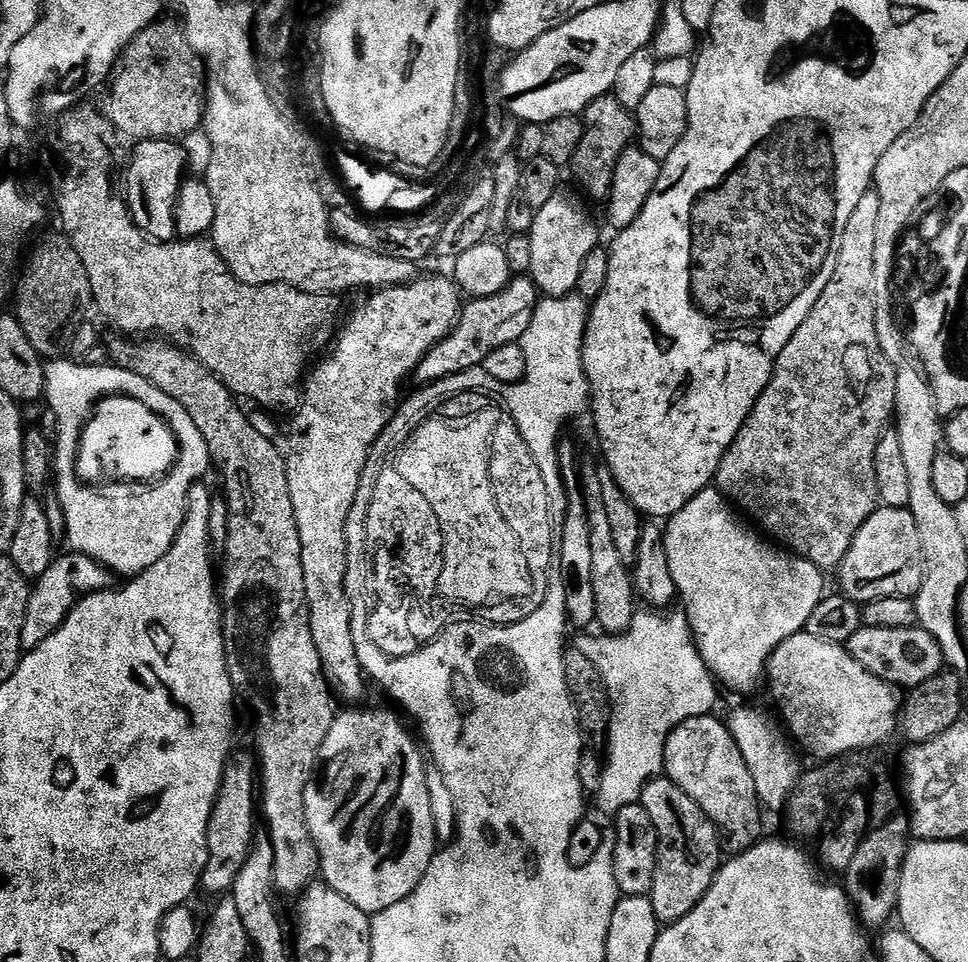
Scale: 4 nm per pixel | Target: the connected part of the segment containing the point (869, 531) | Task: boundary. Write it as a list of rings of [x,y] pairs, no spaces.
[[[877,507],[876,512],[866,518],[858,534],[854,534],[854,542],[850,542],[850,550],[846,550],[838,575],[839,591],[861,606],[878,598],[915,597],[924,577],[924,555],[914,514],[910,514],[907,508]]]

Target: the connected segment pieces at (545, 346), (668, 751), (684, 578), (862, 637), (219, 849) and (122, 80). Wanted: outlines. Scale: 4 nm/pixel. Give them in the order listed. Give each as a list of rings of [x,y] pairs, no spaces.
[[[577,294],[571,296],[543,297],[538,307],[535,308],[534,317],[530,320],[530,329],[523,335],[522,343],[526,354],[526,374],[524,381],[516,384],[503,384],[490,378],[486,370],[481,366],[471,368],[462,374],[454,374],[450,378],[421,387],[420,392],[416,392],[412,397],[401,403],[397,407],[393,417],[384,427],[384,433],[376,439],[376,445],[372,447],[372,452],[368,455],[368,461],[364,467],[364,477],[360,483],[360,498],[357,504],[352,508],[352,513],[348,519],[348,543],[356,546],[356,543],[363,541],[366,536],[366,529],[362,523],[365,516],[368,515],[370,498],[374,494],[374,486],[378,482],[378,474],[389,463],[390,457],[396,449],[401,448],[408,440],[409,434],[422,423],[429,419],[437,411],[438,406],[443,405],[447,398],[454,398],[463,392],[473,394],[483,394],[493,398],[499,398],[502,401],[503,409],[507,415],[514,418],[526,446],[530,446],[530,454],[534,454],[534,462],[538,462],[538,470],[542,470],[542,478],[546,482],[546,494],[550,494],[550,506],[552,507],[553,521],[563,521],[565,512],[568,511],[569,491],[564,487],[564,473],[560,471],[560,449],[558,447],[562,436],[560,431],[564,428],[564,423],[582,413],[587,413],[591,403],[591,388],[588,382],[588,375],[584,368],[584,334],[585,326],[588,324],[588,314],[590,308],[587,301]]]
[[[716,714],[695,716],[679,724],[664,743],[664,772],[667,779],[686,790],[686,794],[690,794],[690,798],[694,798],[694,802],[698,802],[698,806],[702,806],[705,814],[716,823],[716,830],[720,833],[727,851],[729,848],[729,853],[742,853],[754,847],[761,839],[762,805],[758,798],[758,790],[754,786],[754,778],[750,778],[750,766],[746,766],[746,758],[742,758],[742,750],[738,750],[727,723],[721,717],[719,720]]]
[[[709,486],[667,521],[664,533],[670,574],[674,574],[678,600],[681,605],[684,603],[682,611],[692,627],[696,649],[713,677],[732,692],[752,692],[762,684],[774,650],[778,650],[786,638],[807,629],[814,606],[826,595],[825,573],[818,566],[769,542],[759,531],[751,532],[743,522],[725,496]]]
[[[861,626],[858,634],[848,640],[846,647],[850,655],[858,658],[858,662],[862,662],[866,670],[870,670],[870,674],[900,690],[915,690],[922,686],[922,682],[941,675],[945,667],[944,655],[938,642],[934,642],[931,634],[919,626],[902,630]]]
[[[236,750],[229,756],[227,763],[224,764],[222,782],[210,814],[210,822],[208,823],[208,865],[200,879],[200,888],[203,891],[208,891],[210,895],[216,896],[215,898],[231,893],[234,882],[252,849],[252,838],[258,830],[258,825],[256,825],[256,820],[258,824],[258,760],[251,751],[249,752]]]
[[[165,18],[157,19],[155,24],[149,28],[143,28],[137,36],[132,40],[131,44],[124,49],[114,71],[110,76],[110,85],[112,89],[108,92],[108,108],[106,107],[106,115],[111,124],[117,130],[121,137],[127,138],[129,136],[132,142],[139,142],[142,140],[174,140],[179,141],[180,136],[188,136],[192,131],[199,129],[204,123],[204,65],[196,51],[190,46],[190,42],[186,38],[183,27],[179,23],[176,24],[172,20],[164,20]]]

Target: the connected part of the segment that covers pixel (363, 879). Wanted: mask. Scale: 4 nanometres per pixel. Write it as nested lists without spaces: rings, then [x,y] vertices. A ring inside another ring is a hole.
[[[369,706],[349,707],[347,710],[344,710],[348,712],[341,711],[339,715],[337,715],[336,720],[330,726],[330,734],[326,734],[326,742],[322,742],[322,750],[320,751],[320,764],[322,767],[319,769],[318,778],[313,779],[312,783],[308,785],[308,789],[306,790],[306,822],[310,826],[312,840],[318,846],[318,850],[320,851],[320,870],[322,873],[323,883],[330,885],[330,887],[334,890],[338,890],[338,894],[342,894],[342,898],[346,898],[350,902],[354,902],[354,906],[358,906],[358,910],[362,910],[363,912],[369,914],[375,914],[377,912],[381,912],[382,910],[386,910],[390,906],[394,906],[394,902],[402,902],[402,898],[409,896],[409,894],[413,892],[418,885],[420,885],[422,878],[426,874],[426,870],[430,870],[430,862],[436,857],[438,851],[438,841],[436,839],[436,831],[434,830],[434,813],[430,811],[430,793],[426,786],[426,756],[422,751],[421,745],[418,743],[417,737],[415,735],[412,737],[411,734],[408,733],[407,726],[404,725],[394,713],[387,712],[384,708],[368,707]]]

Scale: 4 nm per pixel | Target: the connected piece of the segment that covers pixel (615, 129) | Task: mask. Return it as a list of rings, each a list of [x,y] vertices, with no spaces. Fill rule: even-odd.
[[[612,94],[590,102],[590,106],[582,113],[584,133],[582,142],[578,142],[578,150],[574,150],[574,158],[570,171],[580,188],[592,200],[607,201],[614,182],[614,166],[618,166],[618,158],[627,148],[633,147],[638,136],[635,115]]]

